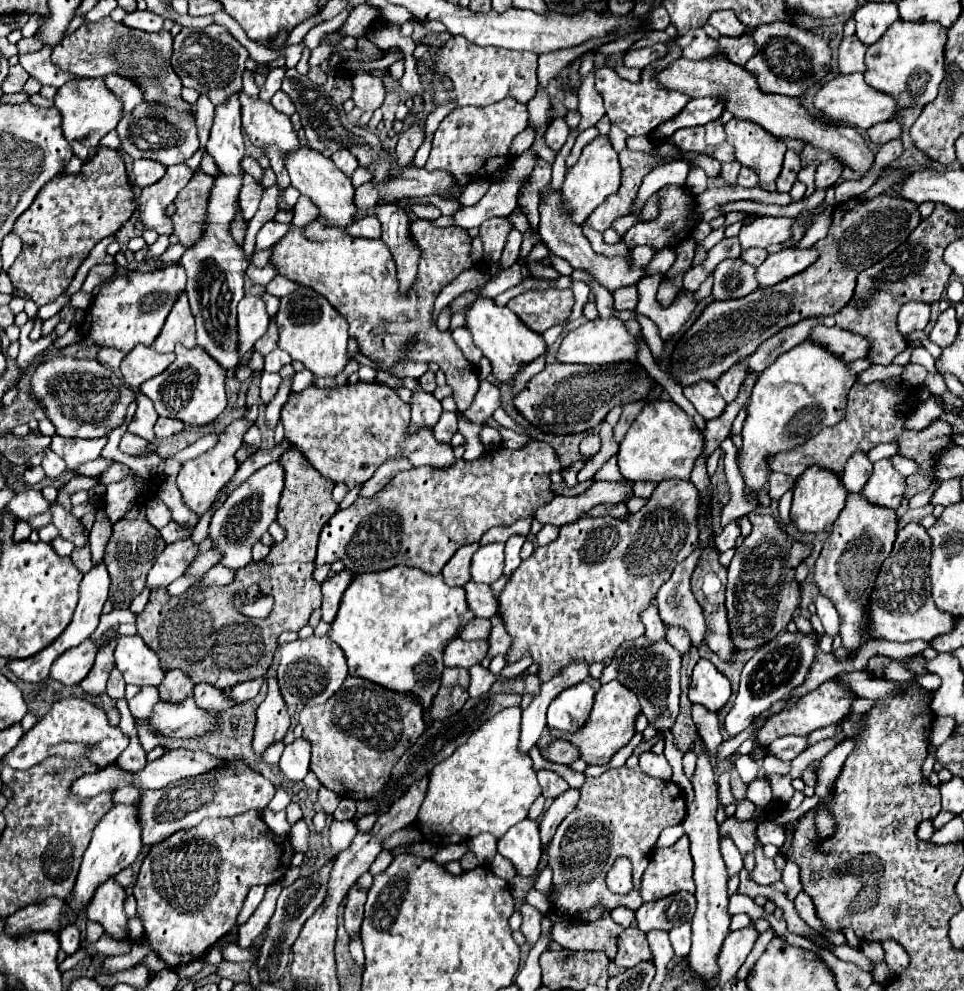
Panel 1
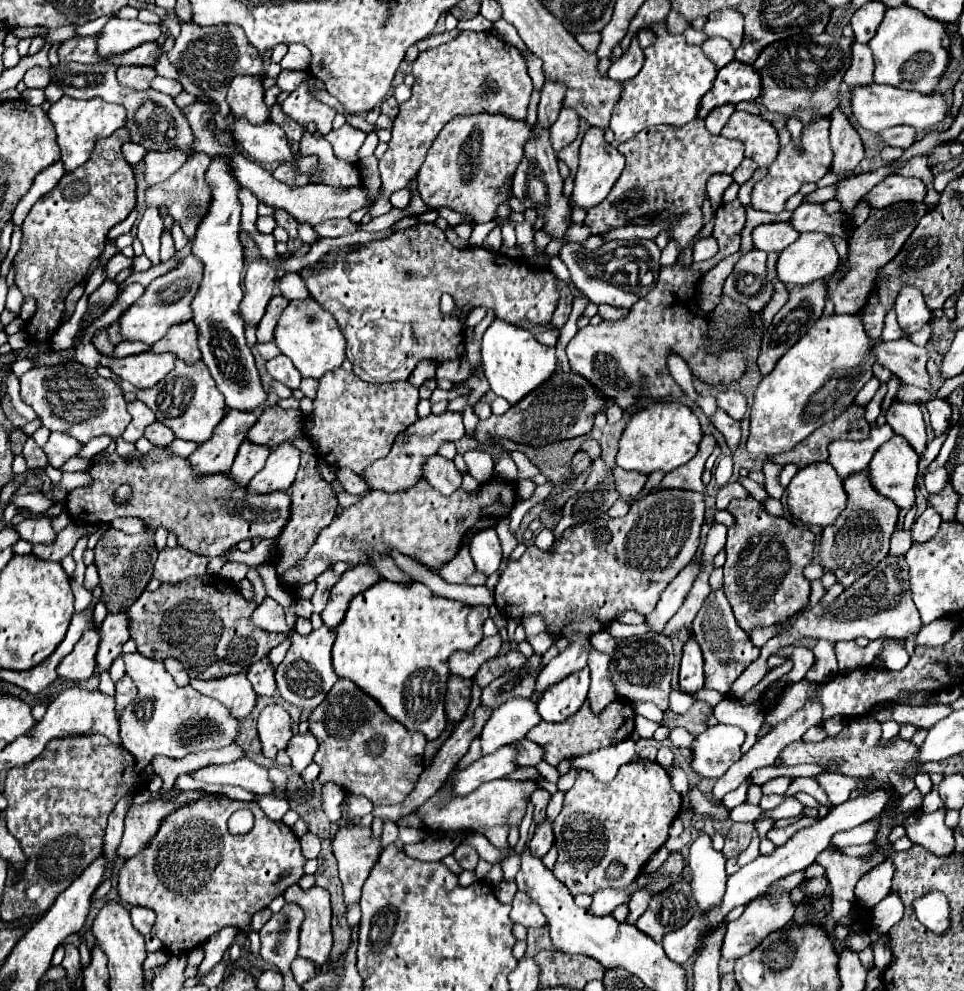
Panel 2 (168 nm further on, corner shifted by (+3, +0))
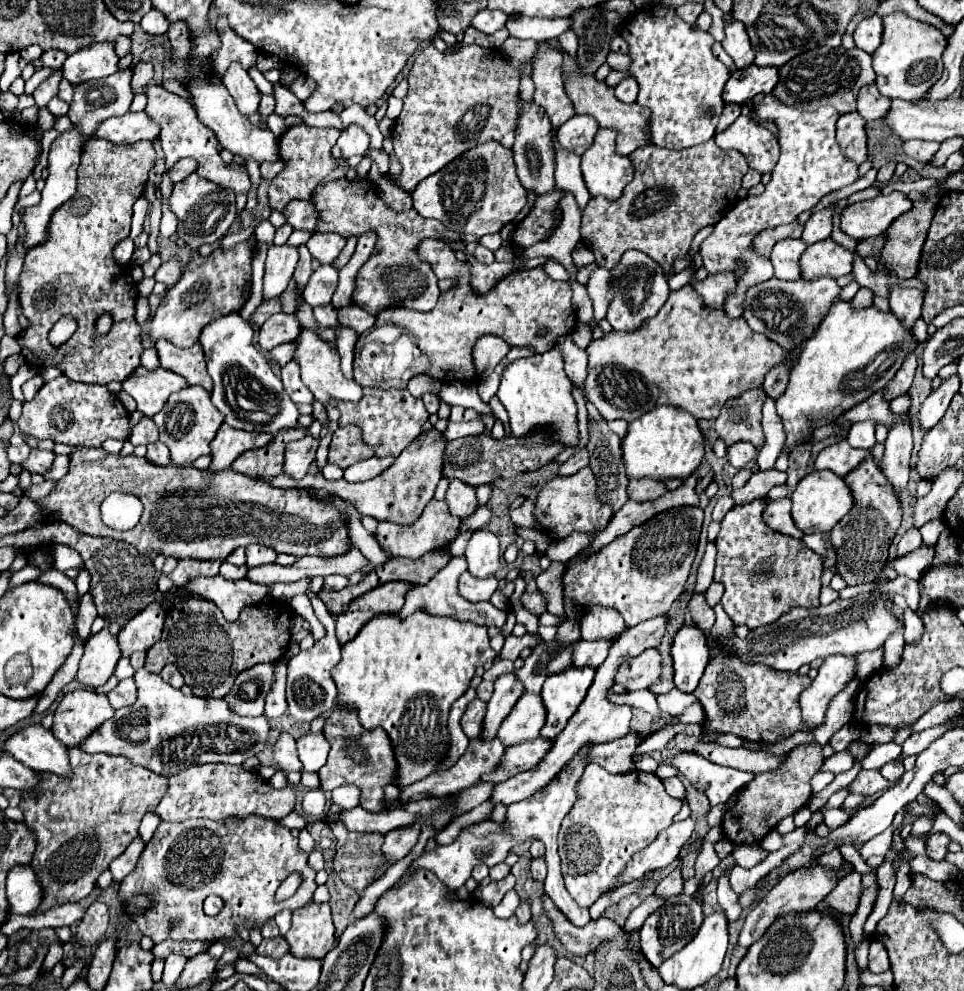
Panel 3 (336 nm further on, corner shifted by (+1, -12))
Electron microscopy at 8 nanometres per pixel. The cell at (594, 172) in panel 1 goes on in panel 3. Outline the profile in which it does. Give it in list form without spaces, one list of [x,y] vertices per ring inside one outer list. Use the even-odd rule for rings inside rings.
[[[598,130],[592,146],[582,154],[582,174],[586,188],[590,196],[606,196],[608,200],[618,200],[622,194],[622,188],[634,178],[634,164],[630,162],[628,156],[622,156],[616,152],[616,136],[618,132],[614,130]]]

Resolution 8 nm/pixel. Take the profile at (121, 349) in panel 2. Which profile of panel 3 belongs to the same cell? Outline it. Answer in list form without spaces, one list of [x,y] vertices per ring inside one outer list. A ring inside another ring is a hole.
[[[148,348],[148,350],[142,352],[142,366],[144,366],[144,368],[150,368],[150,370],[156,370],[156,368],[160,366],[156,348]]]

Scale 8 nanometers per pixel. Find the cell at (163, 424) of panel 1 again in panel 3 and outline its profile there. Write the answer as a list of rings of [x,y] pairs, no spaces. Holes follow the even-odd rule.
[[[152,442],[152,444],[148,446],[146,460],[152,462],[152,464],[156,464],[156,466],[168,466],[168,464],[170,464],[170,456],[168,456],[166,444],[162,444],[162,442]]]

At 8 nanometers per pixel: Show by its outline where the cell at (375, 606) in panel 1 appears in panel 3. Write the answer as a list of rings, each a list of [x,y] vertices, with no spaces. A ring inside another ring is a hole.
[[[414,612],[406,620],[400,620],[398,616],[376,616],[354,640],[342,646],[342,660],[332,672],[338,686],[338,706],[348,710],[354,708],[366,730],[378,726],[384,728],[398,762],[392,784],[398,788],[410,786],[440,768],[450,746],[450,734],[446,728],[450,706],[468,690],[476,668],[494,662],[494,658],[496,652],[490,648],[486,628],[482,626],[458,622],[450,616],[430,616],[426,612]]]

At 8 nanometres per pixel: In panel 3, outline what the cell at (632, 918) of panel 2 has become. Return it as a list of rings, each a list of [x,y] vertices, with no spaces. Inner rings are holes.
[[[681,863],[676,868],[672,870],[658,886],[656,886],[656,894],[660,896],[678,896],[682,892],[682,873],[681,873]]]

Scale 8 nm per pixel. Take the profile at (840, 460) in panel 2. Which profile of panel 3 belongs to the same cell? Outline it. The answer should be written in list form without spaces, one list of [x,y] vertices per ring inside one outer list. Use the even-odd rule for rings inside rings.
[[[846,440],[832,444],[818,452],[814,460],[814,470],[832,470],[838,476],[846,476],[852,468],[856,468],[866,456],[870,456],[870,450],[852,448]]]

